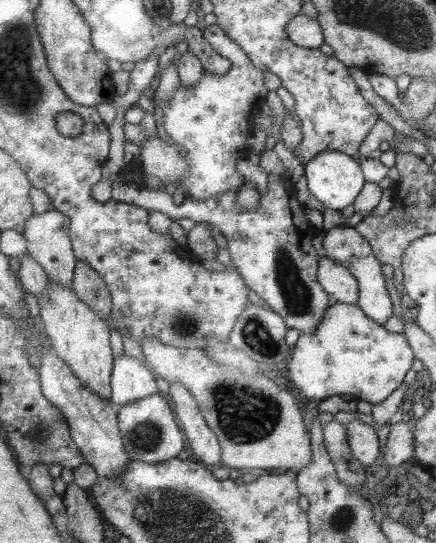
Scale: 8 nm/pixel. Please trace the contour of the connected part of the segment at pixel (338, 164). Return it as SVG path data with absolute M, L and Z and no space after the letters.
M327 150L316 154L310 161L305 162L303 169L303 176L307 180L309 193L324 208L332 208L336 211L352 204L365 184L365 180L362 180L362 172L360 172L358 162L352 160L350 155L337 150Z

